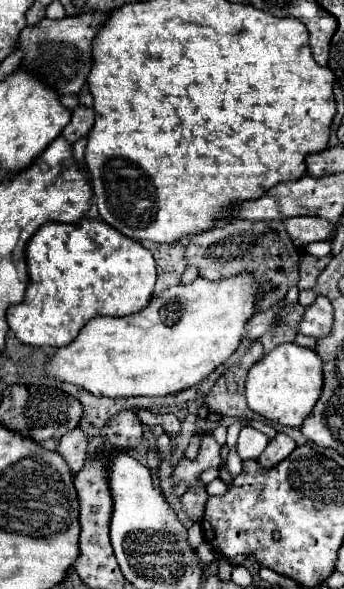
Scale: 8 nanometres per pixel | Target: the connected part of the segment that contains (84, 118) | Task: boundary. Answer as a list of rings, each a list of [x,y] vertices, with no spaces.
[[[76,107],[72,111],[70,123],[64,127],[62,137],[68,143],[76,143],[78,139],[86,137],[94,125],[94,109],[92,107]]]

